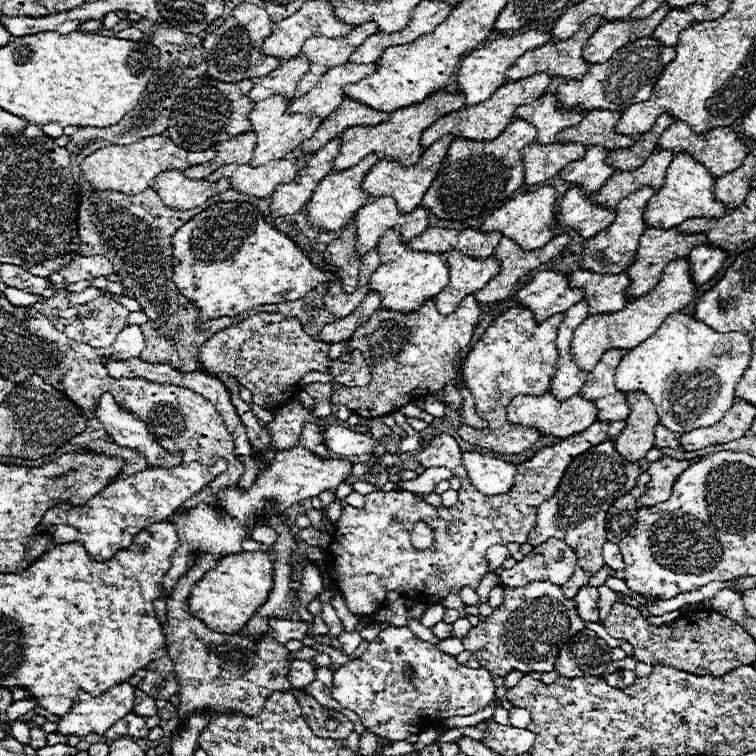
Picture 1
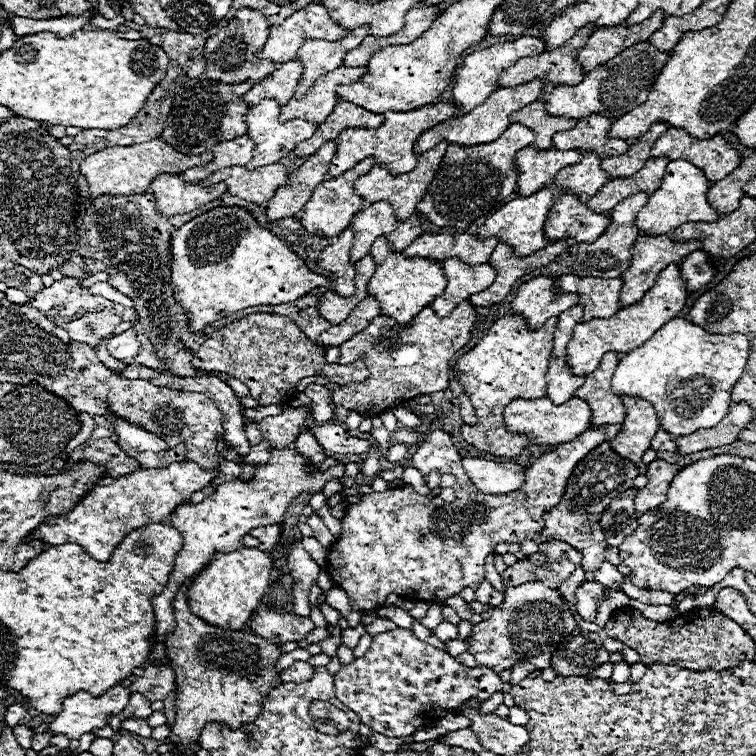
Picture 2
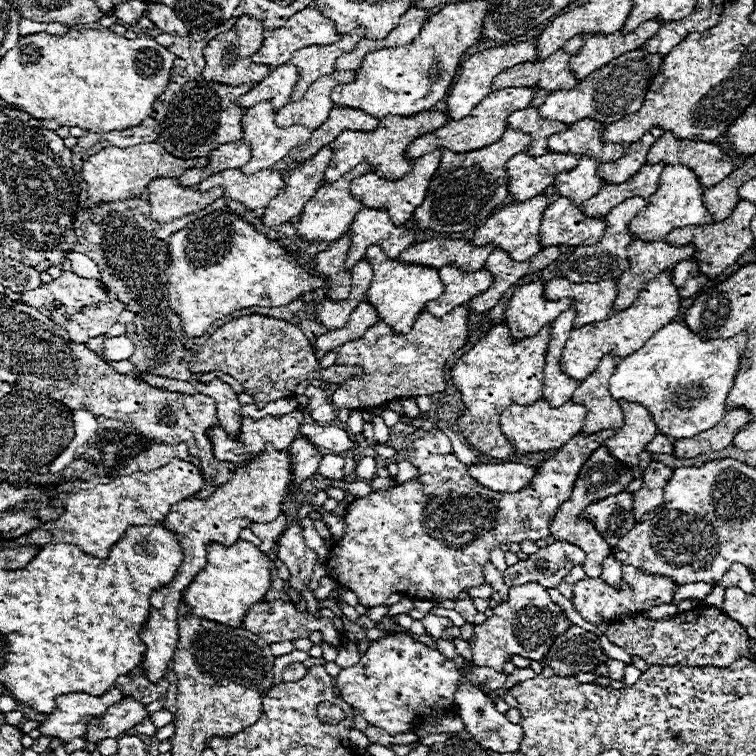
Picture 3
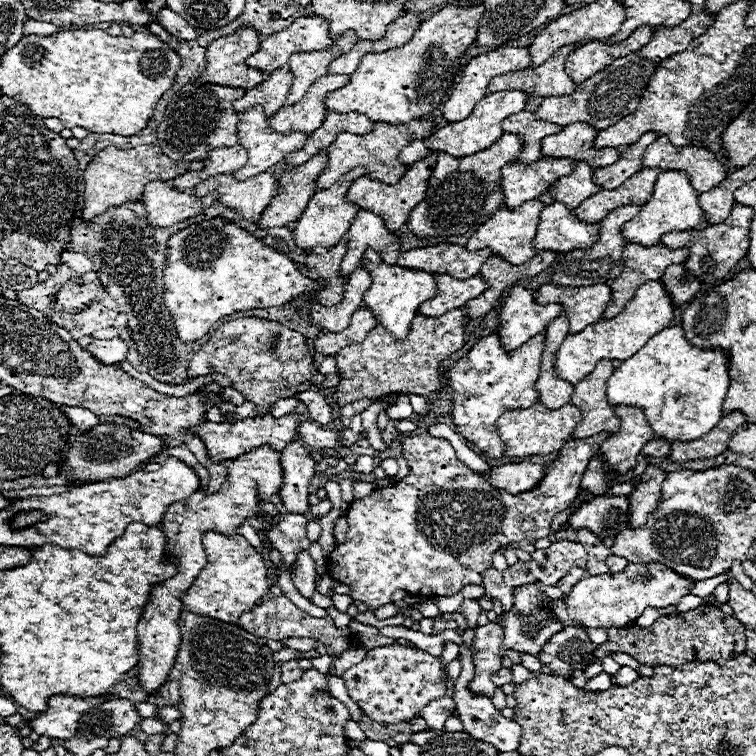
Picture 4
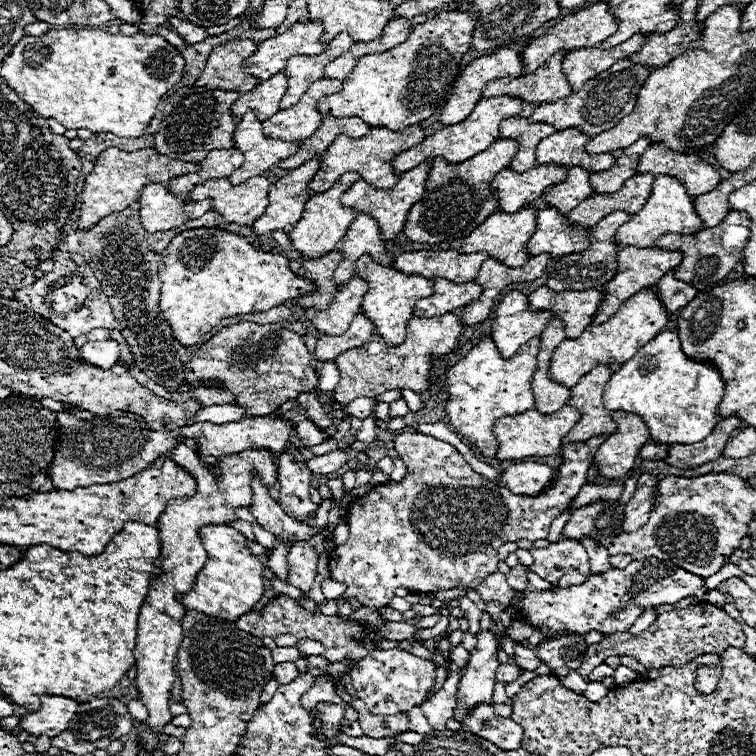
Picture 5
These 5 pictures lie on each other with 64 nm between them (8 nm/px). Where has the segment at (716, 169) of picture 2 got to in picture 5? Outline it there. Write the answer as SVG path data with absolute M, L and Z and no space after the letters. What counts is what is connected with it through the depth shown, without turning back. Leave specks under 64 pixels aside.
M650 146L636 166L636 174L664 174L678 178L688 196L700 196L720 184L720 174L712 164L694 154L674 154L664 146Z

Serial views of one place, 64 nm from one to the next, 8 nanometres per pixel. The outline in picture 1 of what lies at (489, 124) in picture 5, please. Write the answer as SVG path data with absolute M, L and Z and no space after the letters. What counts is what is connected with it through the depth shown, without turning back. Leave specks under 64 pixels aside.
M536 74L532 78L514 82L512 86L500 86L500 90L496 90L496 94L492 94L492 98L488 98L488 102L480 102L480 106L472 106L472 108L460 108L460 110L456 110L456 114L448 114L448 118L440 118L440 122L434 122L422 134L422 148L432 146L438 138L442 138L446 134L452 134L452 136L464 138L464 140L494 140L494 138L498 138L506 130L506 126L512 122L516 108L532 104L534 100L544 96L550 80L552 78L548 78L548 74Z

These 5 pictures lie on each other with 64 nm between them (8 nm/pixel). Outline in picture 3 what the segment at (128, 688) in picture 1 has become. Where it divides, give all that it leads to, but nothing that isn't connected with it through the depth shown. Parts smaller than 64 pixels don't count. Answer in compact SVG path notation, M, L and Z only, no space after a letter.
M118 688L108 690L108 694L102 694L102 698L92 698L90 694L60 696L56 698L56 710L38 724L38 730L42 736L70 742L72 738L80 738L84 734L88 718L104 714L108 706L120 702L122 698L125 696L120 694Z

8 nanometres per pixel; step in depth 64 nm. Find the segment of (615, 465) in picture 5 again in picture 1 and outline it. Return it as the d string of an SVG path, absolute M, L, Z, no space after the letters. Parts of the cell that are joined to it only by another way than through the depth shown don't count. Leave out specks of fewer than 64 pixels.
M628 392L626 394L626 404L630 406L630 414L626 418L626 428L620 432L620 436L614 440L614 448L630 462L638 462L646 456L646 452L650 448L654 448L654 428L660 422L658 412L654 408L654 404L646 398L646 394L642 392Z

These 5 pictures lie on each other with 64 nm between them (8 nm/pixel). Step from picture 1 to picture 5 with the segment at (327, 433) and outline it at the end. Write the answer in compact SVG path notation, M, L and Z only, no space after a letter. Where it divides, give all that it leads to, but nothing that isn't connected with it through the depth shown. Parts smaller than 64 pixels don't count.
M302 420L294 426L294 436L296 440L302 444L302 446L316 446L316 444L322 444L326 442L326 434L320 432L310 420Z

